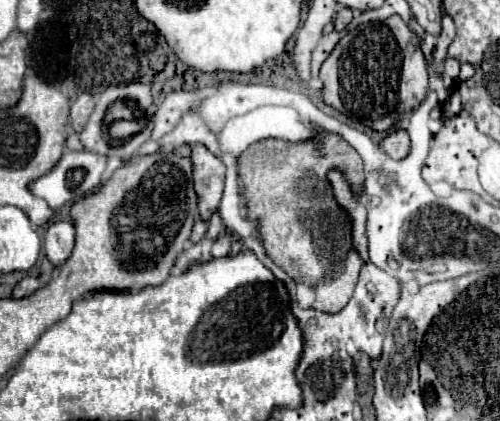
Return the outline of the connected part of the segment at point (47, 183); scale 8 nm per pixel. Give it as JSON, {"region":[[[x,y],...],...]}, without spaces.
{"region":[[[67,151],[67,153],[63,153],[59,163],[47,175],[41,175],[39,179],[35,179],[29,185],[29,191],[33,195],[45,199],[53,211],[59,211],[63,205],[67,205],[67,203],[73,205],[73,203],[81,201],[85,195],[93,193],[101,185],[101,175],[105,171],[105,165],[107,165],[107,159],[97,153]]]}

